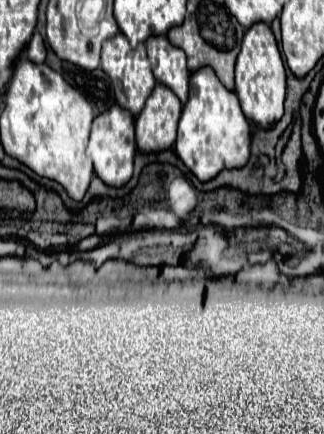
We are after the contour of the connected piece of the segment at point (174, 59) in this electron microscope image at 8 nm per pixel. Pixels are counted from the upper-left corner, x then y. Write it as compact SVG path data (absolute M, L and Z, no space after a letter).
M151 36L147 38L147 56L153 66L153 74L157 82L169 86L177 98L185 104L187 102L187 82L189 70L185 66L185 54L165 36Z

